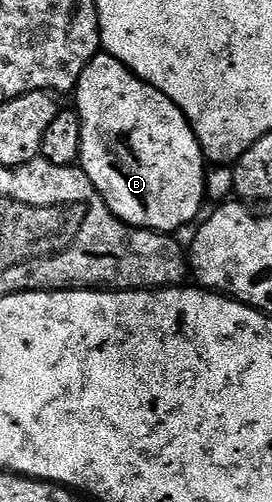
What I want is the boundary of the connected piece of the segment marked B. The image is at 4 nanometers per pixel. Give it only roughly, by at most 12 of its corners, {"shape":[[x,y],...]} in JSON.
{"shape":[[102,50],[75,83],[78,163],[124,224],[200,219],[203,147]]}

